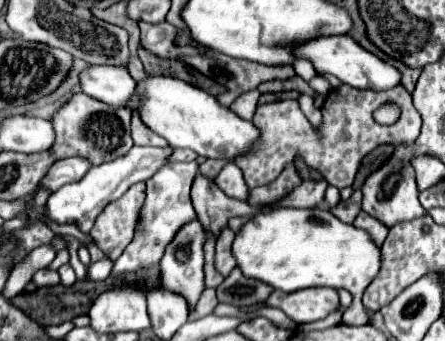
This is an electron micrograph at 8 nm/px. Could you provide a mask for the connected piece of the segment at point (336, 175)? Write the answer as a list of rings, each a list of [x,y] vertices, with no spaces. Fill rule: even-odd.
[[[340,85],[326,97],[322,105],[322,127],[318,129],[310,125],[310,121],[300,111],[298,101],[292,99],[260,105],[252,123],[260,131],[260,137],[252,145],[250,153],[238,155],[234,159],[234,163],[242,169],[244,181],[250,189],[276,179],[278,173],[282,173],[284,165],[294,161],[296,155],[300,155],[308,167],[318,169],[330,185],[344,189],[354,183],[362,159],[378,145],[412,145],[420,135],[420,115],[412,105],[412,95],[402,85],[396,85],[388,91],[370,91]],[[384,101],[394,101],[402,109],[400,119],[390,127],[380,125],[372,119],[374,109],[378,109]]]

